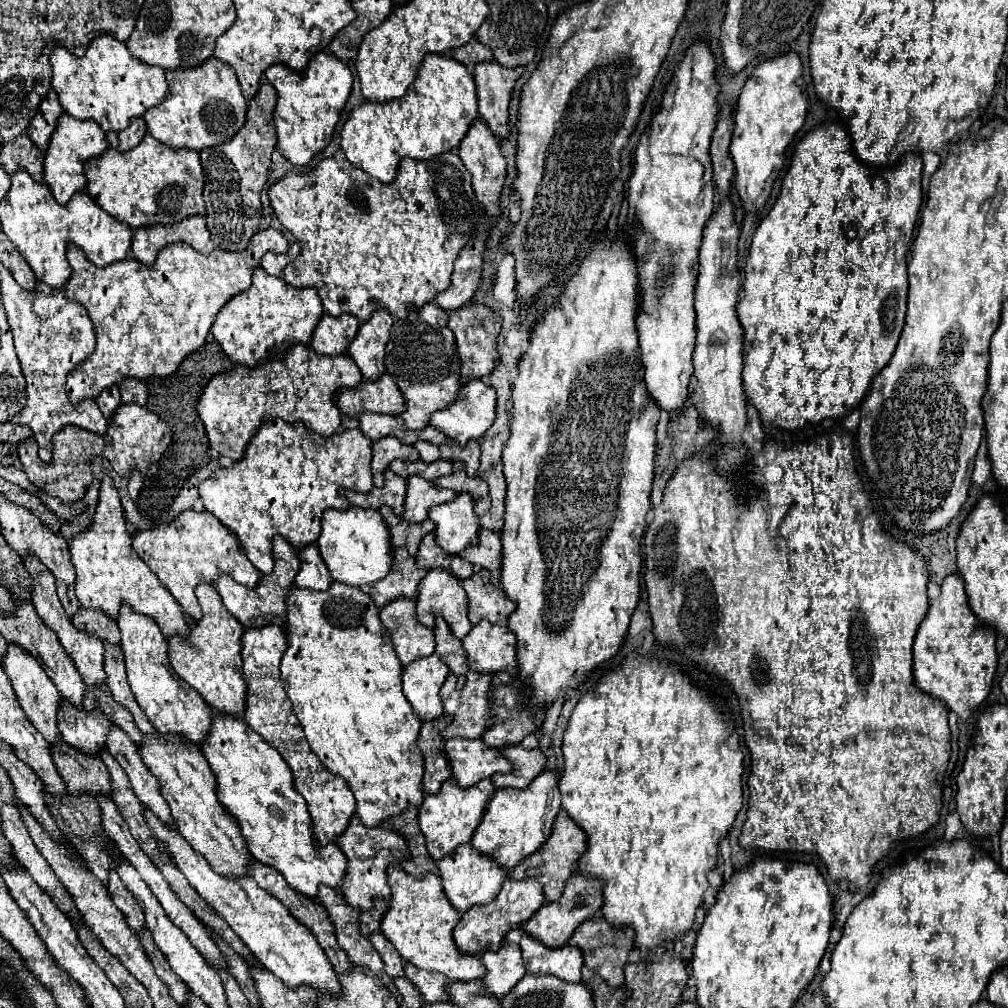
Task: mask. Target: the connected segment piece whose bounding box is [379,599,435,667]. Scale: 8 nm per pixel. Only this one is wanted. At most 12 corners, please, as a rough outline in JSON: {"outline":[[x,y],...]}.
{"outline":[[415,601],[381,609],[403,667],[435,651],[433,631],[415,619]]}

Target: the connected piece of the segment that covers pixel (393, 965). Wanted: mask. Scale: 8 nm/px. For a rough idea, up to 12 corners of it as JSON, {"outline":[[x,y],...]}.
{"outline":[[369,935],[389,977],[403,977],[403,959],[381,935]]}

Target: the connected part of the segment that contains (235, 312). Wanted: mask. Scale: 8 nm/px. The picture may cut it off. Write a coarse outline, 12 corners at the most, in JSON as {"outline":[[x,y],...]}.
{"outline":[[257,267],[211,333],[255,367],[309,343],[323,305]]}

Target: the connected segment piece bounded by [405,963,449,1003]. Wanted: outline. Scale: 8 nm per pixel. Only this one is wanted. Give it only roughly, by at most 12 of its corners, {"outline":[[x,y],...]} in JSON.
{"outline":[[405,965],[425,1003],[449,1001],[447,977]]}

